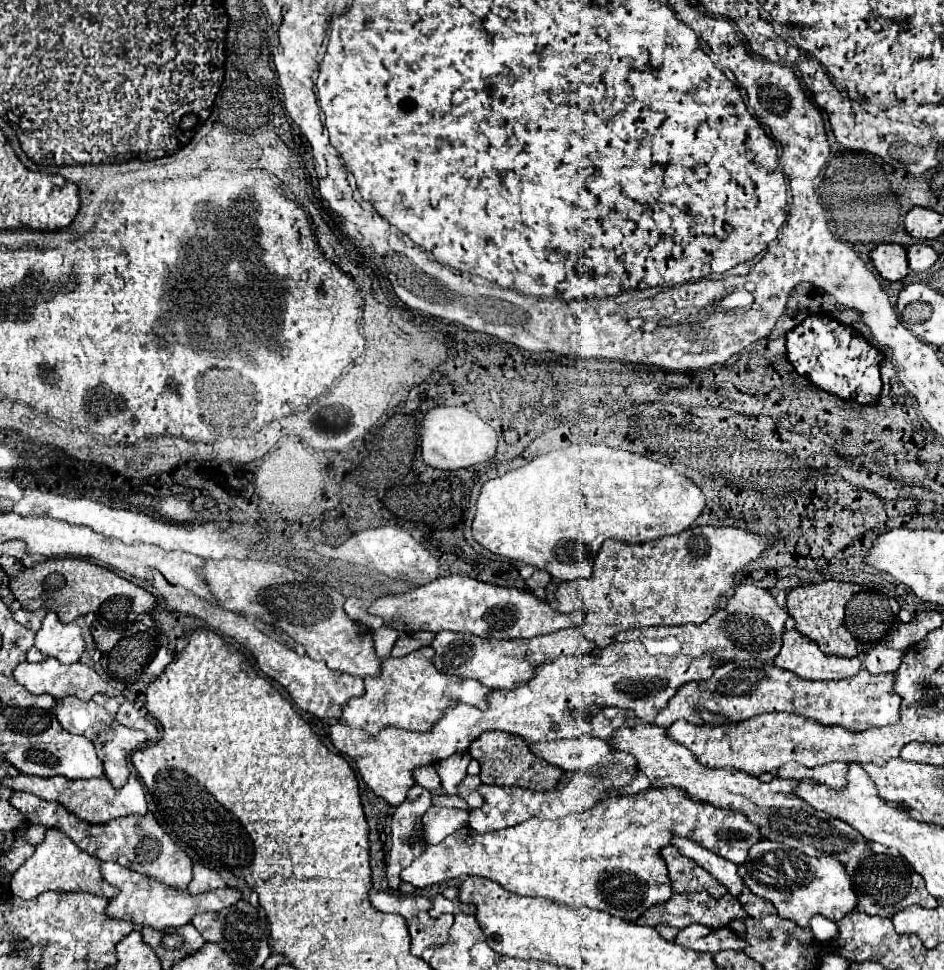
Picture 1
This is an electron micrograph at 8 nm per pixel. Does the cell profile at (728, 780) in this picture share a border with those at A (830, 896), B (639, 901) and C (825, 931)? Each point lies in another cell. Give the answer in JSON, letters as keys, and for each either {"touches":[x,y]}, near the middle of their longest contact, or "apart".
{"A":{"touches":[803,852]},"B":{"touches":[713,805]},"C":"apart"}

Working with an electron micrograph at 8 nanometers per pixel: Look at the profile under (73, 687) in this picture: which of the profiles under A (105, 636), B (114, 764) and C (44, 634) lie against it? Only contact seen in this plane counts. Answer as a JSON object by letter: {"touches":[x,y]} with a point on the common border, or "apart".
{"A":"apart","B":{"touches":[75,696]},"C":{"touches":[63,662]}}

